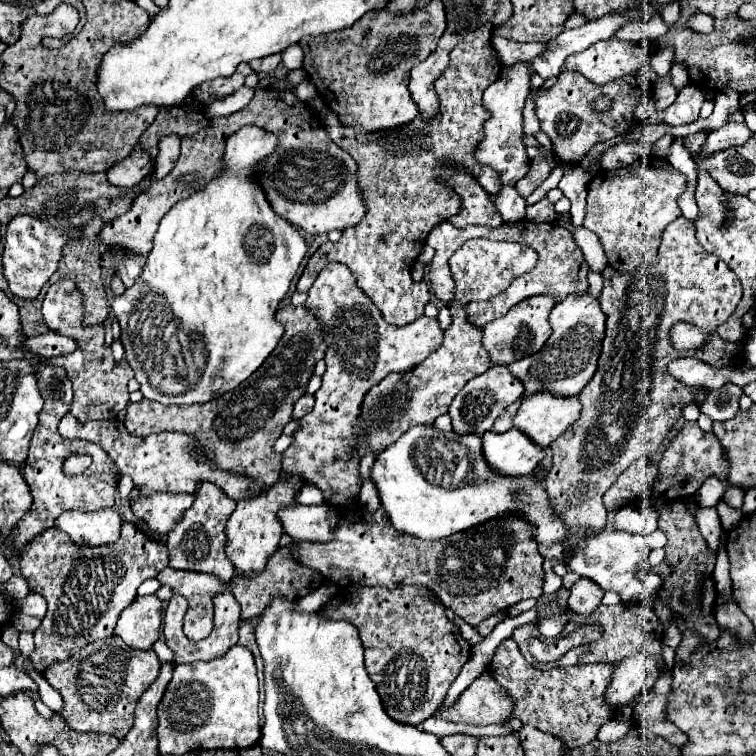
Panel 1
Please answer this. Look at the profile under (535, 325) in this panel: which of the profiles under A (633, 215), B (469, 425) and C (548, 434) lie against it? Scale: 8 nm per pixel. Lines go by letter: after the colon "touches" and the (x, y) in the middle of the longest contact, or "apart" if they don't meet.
A: apart
B: touches (499, 365)
C: apart

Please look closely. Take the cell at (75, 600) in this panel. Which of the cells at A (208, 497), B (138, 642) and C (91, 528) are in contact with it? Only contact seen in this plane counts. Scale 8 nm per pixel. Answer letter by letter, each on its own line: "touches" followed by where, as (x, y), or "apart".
A: touches (168, 554)
B: touches (121, 612)
C: touches (88, 545)

